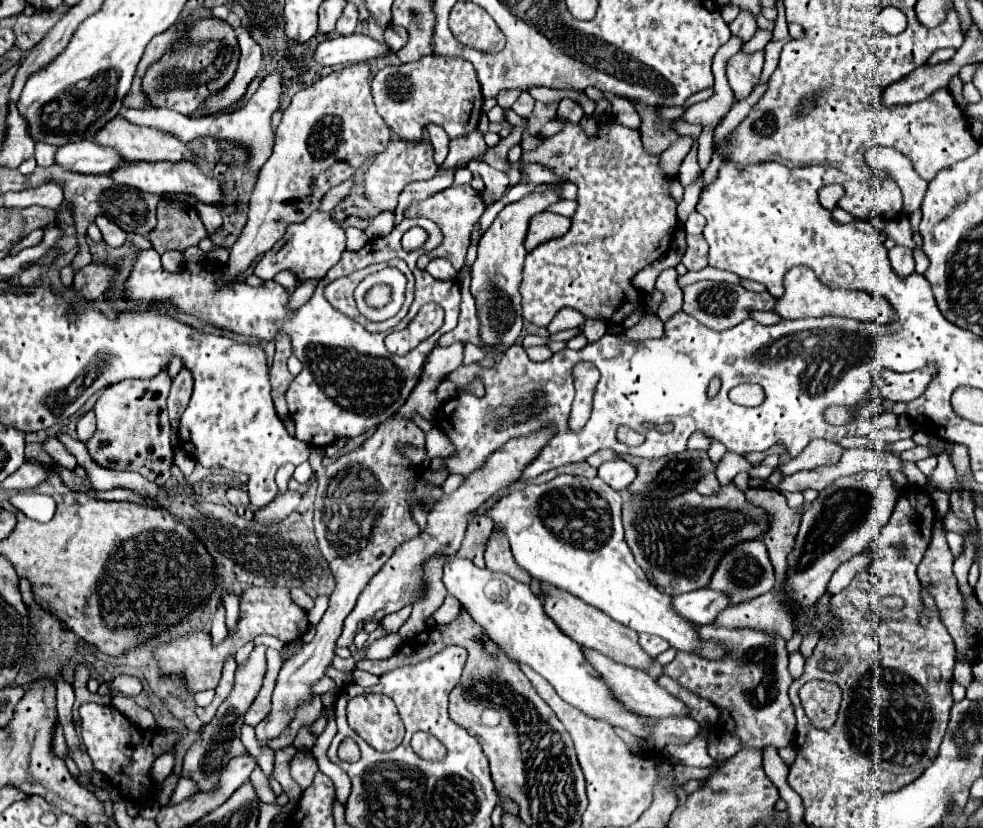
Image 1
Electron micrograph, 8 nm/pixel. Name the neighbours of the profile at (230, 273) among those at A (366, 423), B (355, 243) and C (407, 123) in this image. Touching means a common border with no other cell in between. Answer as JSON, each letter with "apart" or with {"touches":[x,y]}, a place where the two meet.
{"A":{"touches":[224,283]},"B":"apart","C":{"touches":[381,116]}}

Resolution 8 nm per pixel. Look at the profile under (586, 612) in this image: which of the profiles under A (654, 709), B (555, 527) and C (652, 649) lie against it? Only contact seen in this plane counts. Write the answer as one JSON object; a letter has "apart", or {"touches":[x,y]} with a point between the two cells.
{"A":{"touches":[615,660]},"B":{"touches":[592,606]},"C":{"touches":[643,648]}}

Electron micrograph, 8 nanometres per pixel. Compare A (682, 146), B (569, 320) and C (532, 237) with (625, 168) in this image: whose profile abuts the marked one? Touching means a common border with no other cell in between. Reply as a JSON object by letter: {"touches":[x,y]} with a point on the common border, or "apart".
{"A":{"touches":[663,168]},"B":{"touches":[570,308]},"C":{"touches":[554,238]}}

